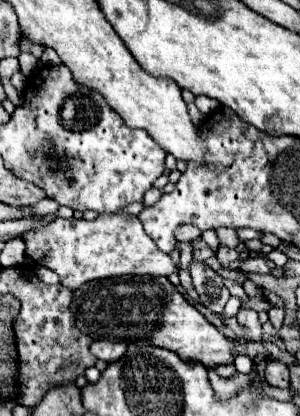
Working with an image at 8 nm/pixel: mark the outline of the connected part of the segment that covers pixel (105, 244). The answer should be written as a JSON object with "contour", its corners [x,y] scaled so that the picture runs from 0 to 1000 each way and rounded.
{"contour":[[[333,514],[320,529],[180,524],[167,538],[87,558],[73,567],[87,587],[87,615],[127,639],[153,639],[200,663],[200,683],[253,697],[273,683],[367,663],[567,663],[593,654],[593,635],[527,601],[513,577],[480,558],[467,529],[427,514]]]}

